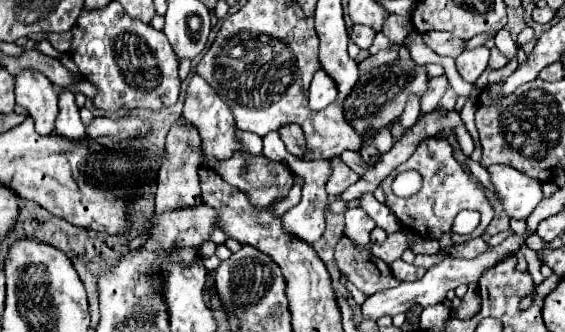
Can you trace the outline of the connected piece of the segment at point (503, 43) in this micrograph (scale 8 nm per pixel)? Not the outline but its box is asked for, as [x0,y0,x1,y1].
[494,29,517,60]

